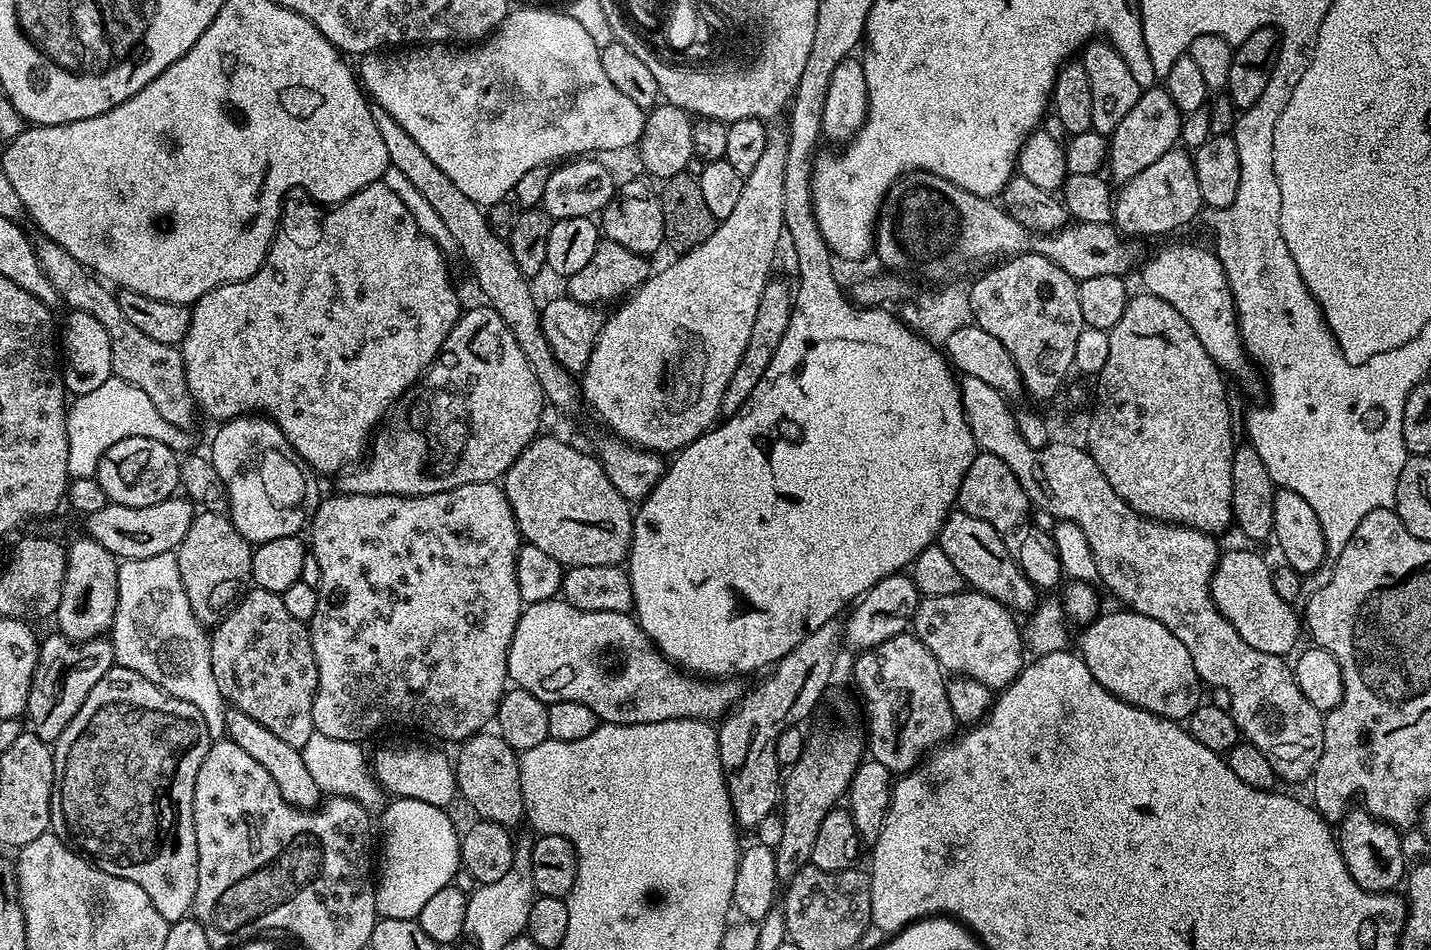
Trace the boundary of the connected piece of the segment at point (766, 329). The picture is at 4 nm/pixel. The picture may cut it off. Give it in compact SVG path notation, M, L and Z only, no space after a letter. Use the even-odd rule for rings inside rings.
M769 279L766 290L762 290L762 299L758 301L758 314L754 317L754 326L750 329L750 342L746 342L746 350L742 353L742 362L738 362L738 370L730 378L730 386L726 386L726 394L722 394L720 416L727 418L750 398L754 386L762 382L762 374L766 374L766 366L770 366L770 358L774 358L774 350L782 343L782 334L786 334L786 326L790 326L792 313L793 289L788 288L784 280Z

